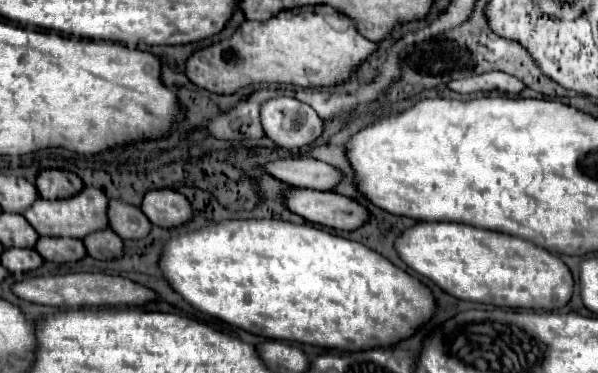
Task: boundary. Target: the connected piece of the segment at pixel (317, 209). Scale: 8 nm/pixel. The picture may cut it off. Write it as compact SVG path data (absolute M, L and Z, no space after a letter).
M288 188L282 204L308 222L336 230L356 230L368 220L368 210L336 192Z

